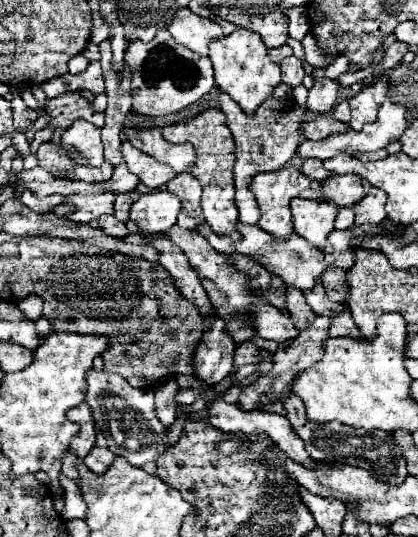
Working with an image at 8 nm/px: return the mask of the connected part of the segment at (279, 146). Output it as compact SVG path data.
M220 93L220 109L228 119L228 127L236 141L236 165L234 165L234 185L236 185L236 207L238 207L238 221L244 225L256 225L260 219L260 209L256 205L254 195L250 195L250 181L254 175L280 169L284 167L296 153L302 137L302 123L306 121L306 109L300 107L292 99L266 99L256 115L246 115L230 95Z

